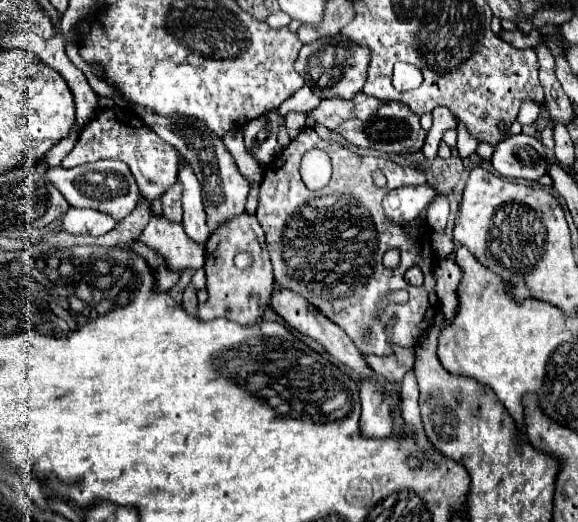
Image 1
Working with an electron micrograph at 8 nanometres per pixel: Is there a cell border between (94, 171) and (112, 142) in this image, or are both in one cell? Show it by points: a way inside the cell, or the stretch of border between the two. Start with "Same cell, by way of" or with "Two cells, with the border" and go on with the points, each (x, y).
Two cells, with the border (62, 165), (65, 169), (72, 169), (74, 166), (84, 165), (88, 162), (97, 162), (103, 159), (121, 160), (130, 167), (133, 177), (136, 180)

